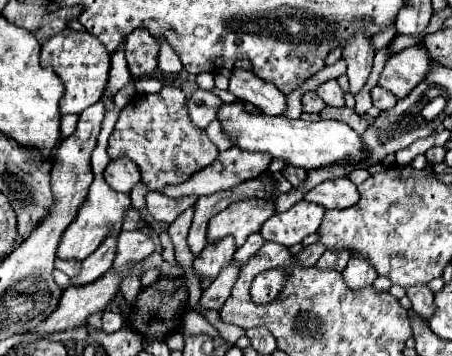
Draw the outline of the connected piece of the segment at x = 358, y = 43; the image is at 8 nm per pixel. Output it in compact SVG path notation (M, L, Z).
M357 32L353 40L349 40L343 48L343 58L347 60L347 76L349 76L349 92L353 96L365 86L371 68L373 68L375 50L369 44L367 32Z

